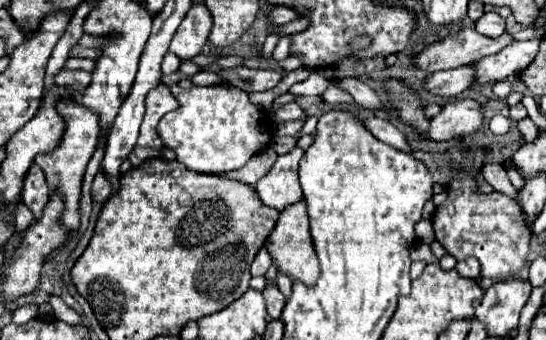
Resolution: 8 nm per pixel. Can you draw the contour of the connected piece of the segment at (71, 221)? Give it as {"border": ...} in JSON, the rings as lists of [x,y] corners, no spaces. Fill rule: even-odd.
{"border":[[[60,101],[58,107],[56,107],[58,115],[64,119],[66,123],[66,129],[64,129],[64,135],[58,143],[56,149],[52,149],[50,153],[40,153],[34,157],[34,163],[44,171],[46,175],[46,181],[50,185],[50,191],[60,191],[64,195],[64,213],[62,213],[62,223],[72,231],[76,227],[80,227],[80,213],[78,213],[78,205],[80,205],[80,187],[82,187],[82,179],[84,179],[84,171],[86,171],[86,165],[96,149],[96,143],[98,143],[98,131],[100,131],[100,117],[98,113],[92,113],[90,109],[86,109],[84,105],[72,101],[72,103],[66,103],[66,101]]]}

